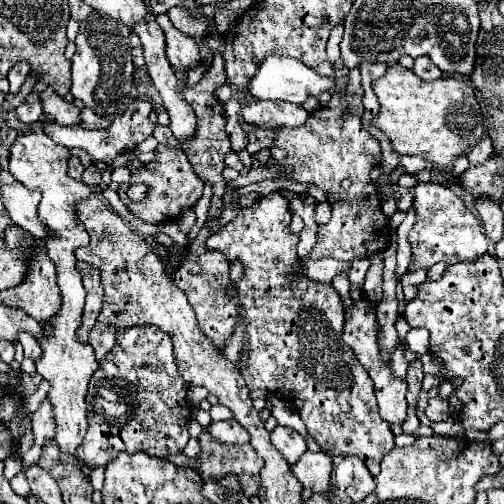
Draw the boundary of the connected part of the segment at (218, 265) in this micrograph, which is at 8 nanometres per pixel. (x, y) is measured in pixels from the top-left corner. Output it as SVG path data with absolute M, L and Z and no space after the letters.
M207 224L199 230L197 238L191 242L191 248L189 248L187 256L181 260L181 264L179 264L173 280L187 294L189 304L195 310L199 330L223 354L225 342L229 340L229 336L231 336L231 332L235 328L235 302L227 300L227 296L225 296L225 288L231 284L229 264L227 264L227 258L221 252L207 252L207 246L205 246L207 236L211 236L211 234L219 232L219 230L221 228L207 226Z

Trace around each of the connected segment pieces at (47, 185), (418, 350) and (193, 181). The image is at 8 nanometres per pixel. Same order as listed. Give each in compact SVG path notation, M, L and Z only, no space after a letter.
M41 116L39 122L31 126L31 132L17 136L17 140L11 146L11 158L9 158L9 172L27 188L41 190L43 200L39 204L39 220L47 226L47 236L41 240L51 256L51 260L57 266L57 284L61 288L63 304L59 312L45 324L51 328L51 336L45 332L37 336L37 342L43 350L41 358L35 362L37 372L49 380L49 400L53 404L53 414L57 422L55 442L63 452L75 454L75 448L83 442L83 436L87 432L87 408L85 408L85 394L87 384L97 370L97 360L91 344L79 340L79 326L83 322L83 306L85 306L85 288L81 280L81 272L77 268L75 250L89 244L87 230L81 228L77 222L77 202L91 196L91 188L79 180L73 180L67 176L67 162L69 162L69 150L65 146L55 144L49 136L43 134L41 126L43 122L51 122L49 118Z
M411 328L405 336L405 344L411 352L417 354L417 358L421 358L429 352L429 332L425 328Z
M159 144L157 146L157 158L153 162L147 164L147 168L143 170L137 170L133 172L133 178L131 182L141 182L149 188L147 196L141 200L141 202L133 202L129 196L127 196L127 186L119 186L119 196L121 200L129 206L129 210L141 218L141 220L147 220L147 222L153 222L153 224L161 224L165 220L171 220L175 218L181 208L191 208L195 206L195 202L201 198L203 194L203 182L195 176L183 148L173 148L173 146L165 146L165 144Z

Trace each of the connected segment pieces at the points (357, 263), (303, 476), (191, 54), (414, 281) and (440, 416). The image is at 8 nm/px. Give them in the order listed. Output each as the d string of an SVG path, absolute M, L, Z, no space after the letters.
M355 258L351 262L351 270L349 272L349 281L353 286L363 289L365 275L370 266L368 258Z
M305 452L299 462L291 466L293 474L301 482L303 488L309 488L313 492L327 492L331 482L331 458L325 452Z
M167 14L157 16L157 24L165 32L165 42L167 42L167 60L173 68L177 70L191 70L201 66L201 52L197 42L179 32L167 18Z
M417 270L401 277L400 286L403 288L408 285L418 285L427 279L427 270Z
M439 396L437 398L429 398L429 406L425 410L427 418L431 422L441 422L441 420L447 420L449 418L449 404L445 400L441 400Z

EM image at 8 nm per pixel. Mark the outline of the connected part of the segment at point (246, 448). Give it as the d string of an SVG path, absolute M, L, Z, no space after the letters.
M207 432L199 436L203 464L199 466L199 474L203 480L223 478L227 474L239 476L239 482L247 496L259 492L259 470L263 468L263 460L251 448L251 444L227 446L215 442Z

